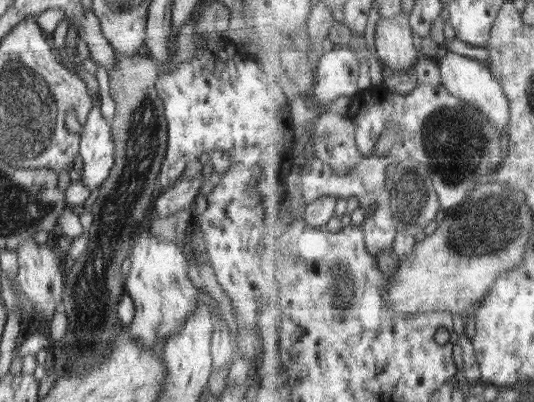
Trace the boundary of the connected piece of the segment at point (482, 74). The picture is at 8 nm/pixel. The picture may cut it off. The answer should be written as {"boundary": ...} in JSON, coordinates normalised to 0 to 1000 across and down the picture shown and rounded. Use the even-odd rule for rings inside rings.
{"boundary":[[[843,129],[828,144],[824,172],[828,199],[846,234],[861,249],[901,269],[938,328],[955,331],[961,296],[959,254],[944,224],[942,204],[925,184],[912,152]]]}

